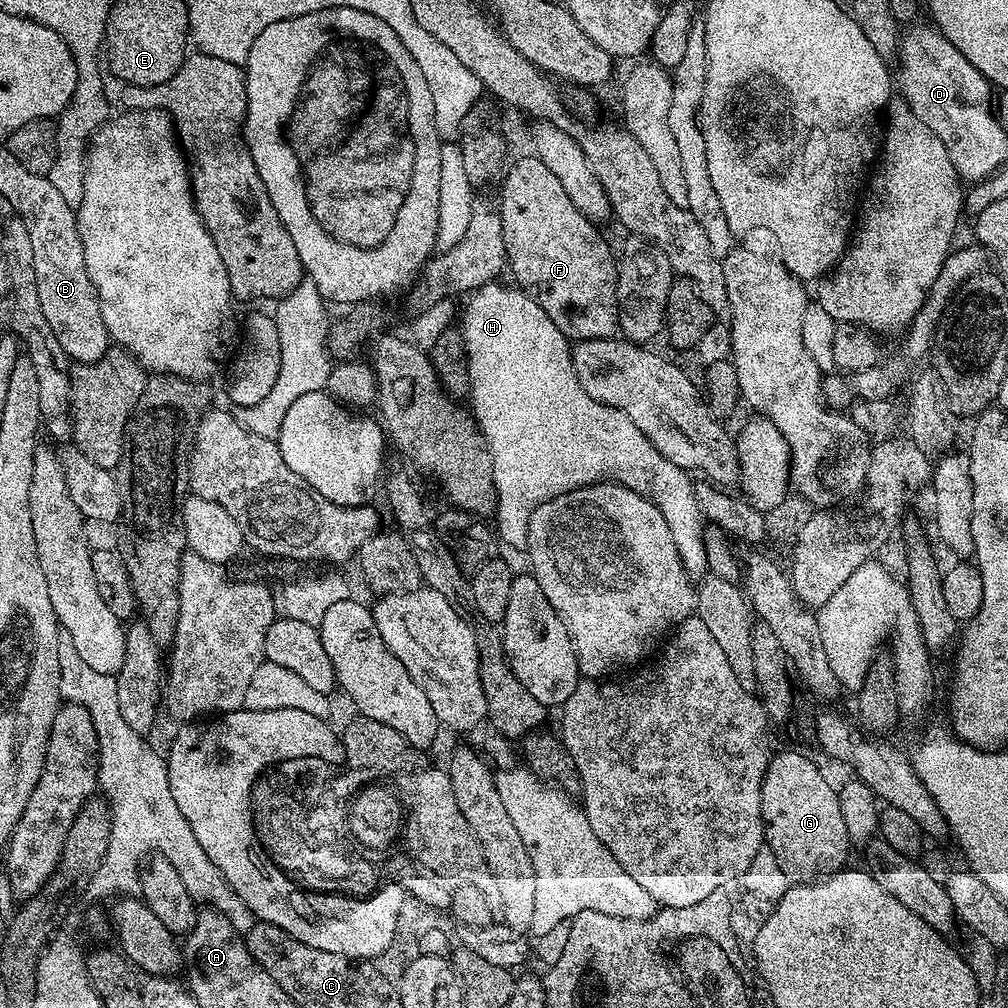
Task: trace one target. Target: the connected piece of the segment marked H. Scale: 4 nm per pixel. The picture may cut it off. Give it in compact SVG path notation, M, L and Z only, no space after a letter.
M493 282L477 288L467 297L462 323L472 383L470 411L484 433L494 466L494 528L499 539L503 543L505 540L512 548L519 544L521 547L522 542L528 539L530 514L534 514L542 502L550 502L562 494L605 480L624 484L658 506L662 518L666 518L666 526L670 526L674 546L678 546L682 566L689 576L703 578L709 575L704 545L706 521L700 512L700 503L696 501L693 477L658 454L650 438L646 438L622 410L603 405L582 390L572 365L568 337L554 326L554 322L550 322L550 314L546 314L532 296L519 287L511 287L507 288L504 282Z

